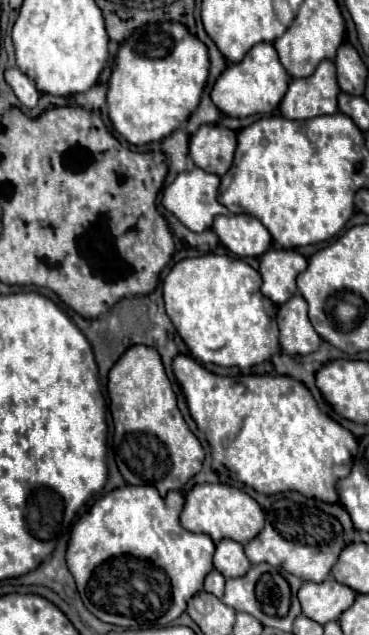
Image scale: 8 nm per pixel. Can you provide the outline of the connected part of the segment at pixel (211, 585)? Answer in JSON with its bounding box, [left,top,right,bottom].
[205,570,225,598]

